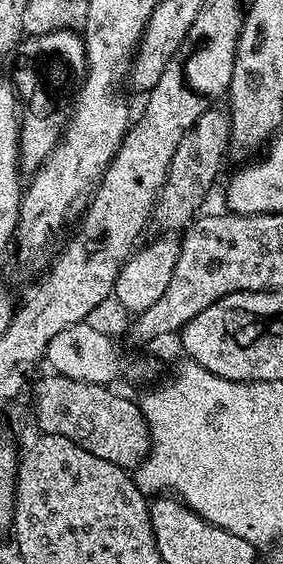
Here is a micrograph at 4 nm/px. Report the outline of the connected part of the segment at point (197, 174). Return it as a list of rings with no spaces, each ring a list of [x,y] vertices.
[[[215,106],[200,114],[200,118],[186,131],[184,138],[180,138],[176,154],[172,154],[166,181],[154,204],[153,223],[158,223],[162,230],[185,229],[199,215],[198,207],[201,206],[202,199],[209,194],[210,187],[226,160],[226,151],[231,151],[231,148],[229,111],[225,107]]]

